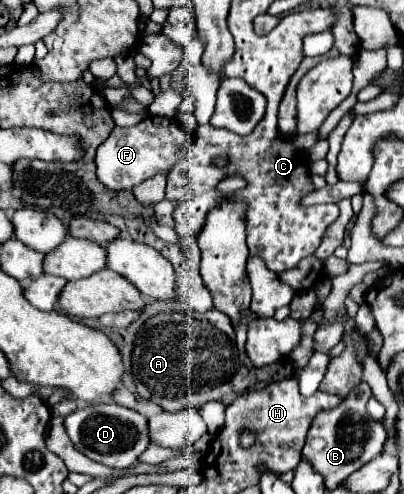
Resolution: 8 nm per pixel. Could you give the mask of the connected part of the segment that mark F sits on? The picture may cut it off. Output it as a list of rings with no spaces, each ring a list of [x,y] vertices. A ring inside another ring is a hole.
[[[150,115],[132,127],[112,129],[110,137],[96,151],[96,175],[108,189],[132,189],[158,173],[168,173],[184,157],[186,149],[188,133],[176,123],[174,117]]]

